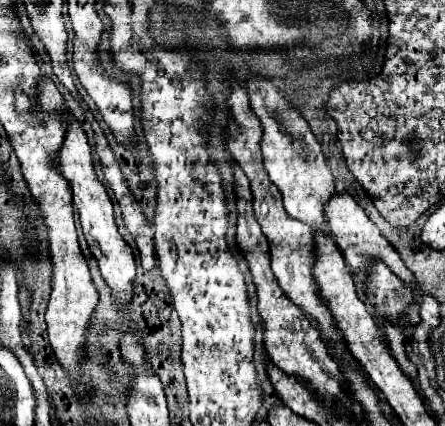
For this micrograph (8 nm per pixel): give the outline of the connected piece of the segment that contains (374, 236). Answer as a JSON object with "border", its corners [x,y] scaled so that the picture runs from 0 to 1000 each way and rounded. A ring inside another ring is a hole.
{"border":[[[757,448],[748,467],[730,477],[730,523],[739,547],[748,547],[748,561],[766,585],[775,617],[784,622],[784,636],[798,646],[798,660],[807,669],[820,669],[820,631],[829,631],[829,613],[838,613],[838,603],[856,603],[856,613],[865,613],[865,622],[874,622],[874,631],[883,631],[883,641],[892,641],[892,650],[901,650],[910,669],[933,669],[933,646],[910,627],[888,580],[856,552],[847,528],[820,505],[820,495],[780,448]]]}

